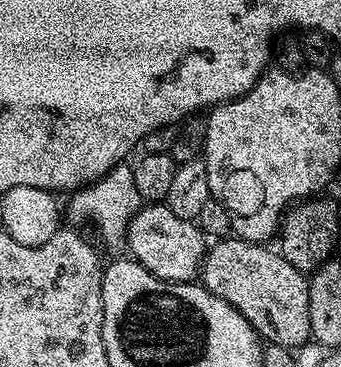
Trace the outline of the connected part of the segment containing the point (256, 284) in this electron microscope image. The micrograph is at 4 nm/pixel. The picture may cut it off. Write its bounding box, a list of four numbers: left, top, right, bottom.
[201,237,311,349]

